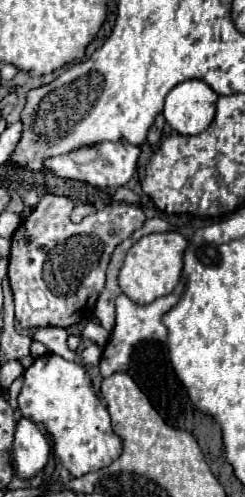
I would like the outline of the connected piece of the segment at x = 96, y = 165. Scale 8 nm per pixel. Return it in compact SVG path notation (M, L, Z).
M101 143L99 147L85 147L71 155L61 155L47 159L47 167L63 179L81 179L95 187L123 187L135 173L137 159L141 149L135 145L123 145L123 143Z

